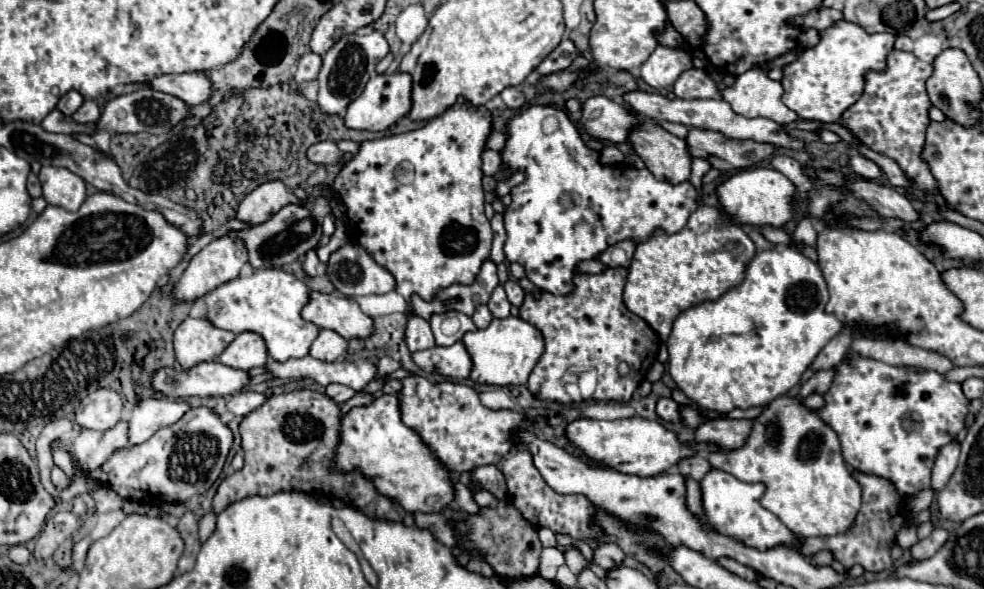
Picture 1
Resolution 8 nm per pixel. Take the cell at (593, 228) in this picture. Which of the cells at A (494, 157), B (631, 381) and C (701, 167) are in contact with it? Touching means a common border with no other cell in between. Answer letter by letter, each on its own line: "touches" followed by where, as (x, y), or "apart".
A: touches (502, 163)
B: touches (561, 294)
C: touches (694, 185)

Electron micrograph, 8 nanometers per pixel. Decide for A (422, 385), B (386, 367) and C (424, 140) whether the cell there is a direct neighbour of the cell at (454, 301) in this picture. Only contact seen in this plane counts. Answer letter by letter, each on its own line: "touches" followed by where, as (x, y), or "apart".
A: apart
B: apart
C: touches (449, 286)

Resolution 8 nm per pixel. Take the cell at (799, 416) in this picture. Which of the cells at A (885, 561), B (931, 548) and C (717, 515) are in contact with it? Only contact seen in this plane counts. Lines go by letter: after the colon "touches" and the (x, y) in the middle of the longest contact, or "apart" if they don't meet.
A: touches (855, 516)
B: apart
C: touches (760, 498)

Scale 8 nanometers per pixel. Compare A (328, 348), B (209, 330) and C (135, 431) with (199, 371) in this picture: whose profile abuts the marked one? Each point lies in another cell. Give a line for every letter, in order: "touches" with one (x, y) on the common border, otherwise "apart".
A: apart
B: touches (198, 362)
C: touches (175, 399)

